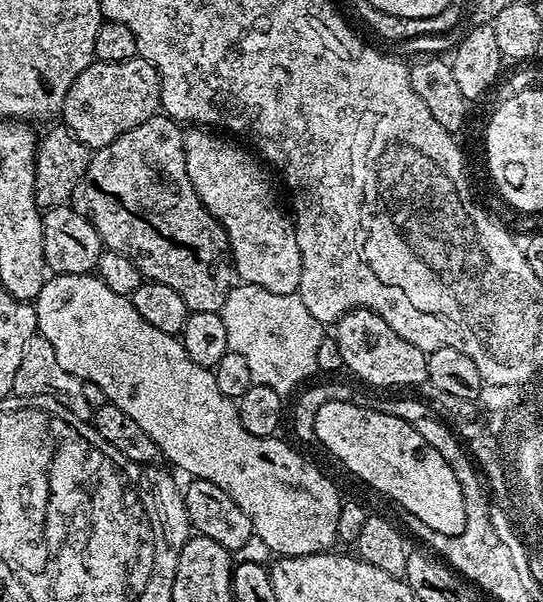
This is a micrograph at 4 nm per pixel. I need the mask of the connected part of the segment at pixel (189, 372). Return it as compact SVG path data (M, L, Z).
M57 273L46 278L43 289L37 294L35 306L38 332L77 331L77 335L70 337L69 343L65 339L56 340L55 357L59 365L69 368L78 379L99 385L108 402L119 405L127 417L139 421L143 433L159 445L166 460L169 458L179 470L186 471L186 476L215 481L215 485L219 485L219 489L223 489L223 493L230 495L235 505L240 507L245 507L249 495L255 494L261 487L261 519L259 515L256 532L274 556L319 555L328 552L332 548L329 546L338 542L339 509L343 495L337 492L336 485L295 448L288 447L281 437L251 437L239 421L236 402L219 393L219 385L215 385L210 368L195 365L179 341L174 342L172 347L167 333L159 333L155 325L145 325L132 298L111 293L111 289L107 289L96 274Z

